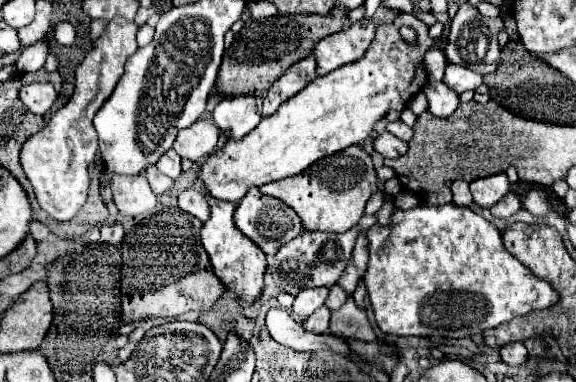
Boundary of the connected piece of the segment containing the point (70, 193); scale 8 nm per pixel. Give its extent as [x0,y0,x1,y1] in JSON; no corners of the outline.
[21,17,137,221]

